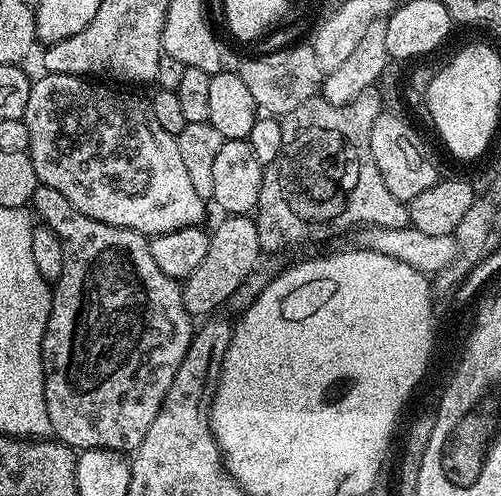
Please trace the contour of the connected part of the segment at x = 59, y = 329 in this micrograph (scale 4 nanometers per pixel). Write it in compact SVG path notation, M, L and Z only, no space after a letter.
M37 183L30 208L38 217L39 223L54 230L54 234L58 234L58 242L62 242L62 274L52 288L52 313L42 342L46 414L50 414L51 435L73 450L115 448L125 454L131 454L140 447L142 438L146 438L146 430L150 430L150 425L154 423L154 418L166 398L166 390L170 390L170 382L174 382L174 374L178 374L178 366L182 366L182 358L186 358L186 350L194 335L194 317L186 310L181 285L162 274L162 270L158 270L154 263L154 254L150 254L149 237L143 236L141 232L86 218L86 214L82 214L82 210L74 210L74 206L70 206L70 201L63 194L58 194L58 190L50 190L50 186L41 183Z

